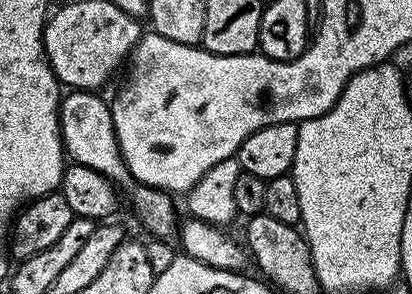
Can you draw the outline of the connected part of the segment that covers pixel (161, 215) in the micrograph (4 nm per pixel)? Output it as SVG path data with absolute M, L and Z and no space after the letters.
M74 89L61 98L60 139L64 143L67 158L72 163L94 169L99 175L110 180L123 194L125 191L137 217L140 218L141 225L152 234L150 236L153 240L171 240L178 231L176 203L172 200L175 198L169 192L158 191L150 185L140 183L132 176L122 157L122 149L118 145L109 100L101 97L102 95L97 92Z

